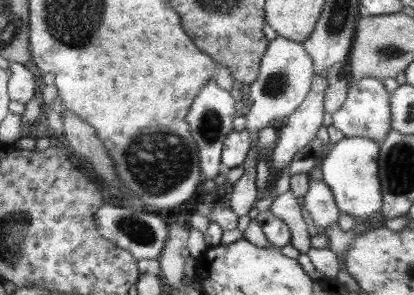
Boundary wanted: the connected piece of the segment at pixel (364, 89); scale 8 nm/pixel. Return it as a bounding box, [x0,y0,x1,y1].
[331,77,391,143]

